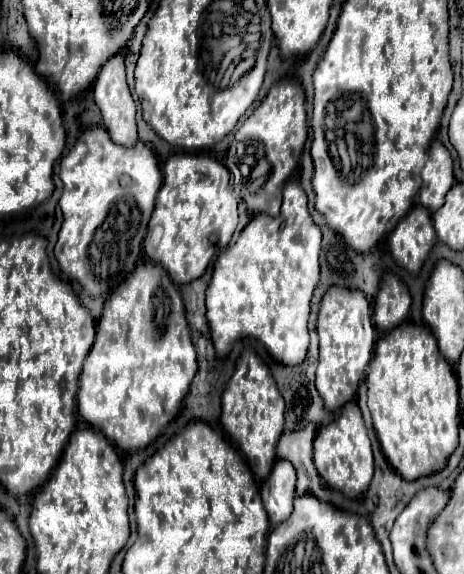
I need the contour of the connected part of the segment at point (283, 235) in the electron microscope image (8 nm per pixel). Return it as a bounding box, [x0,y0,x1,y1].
[206,182,320,364]

